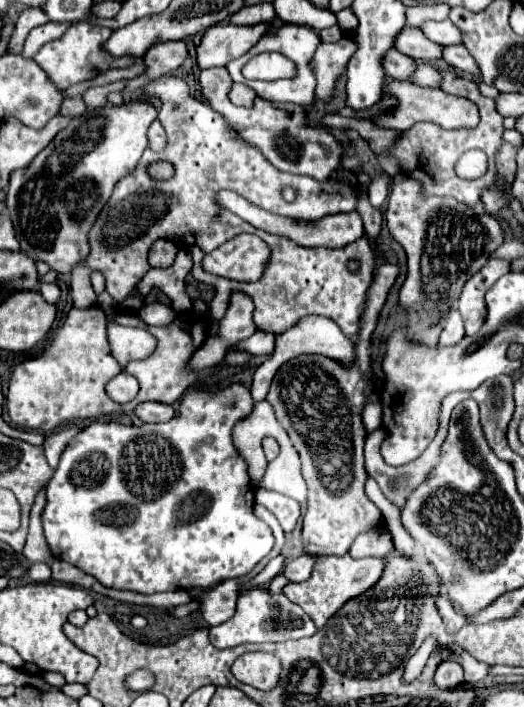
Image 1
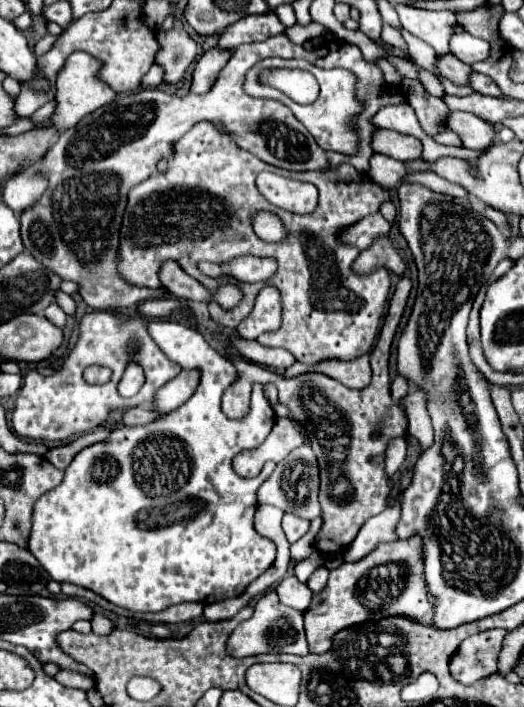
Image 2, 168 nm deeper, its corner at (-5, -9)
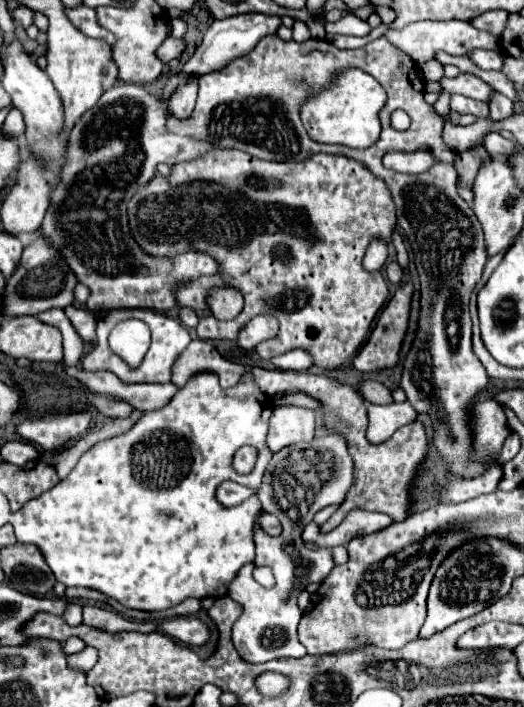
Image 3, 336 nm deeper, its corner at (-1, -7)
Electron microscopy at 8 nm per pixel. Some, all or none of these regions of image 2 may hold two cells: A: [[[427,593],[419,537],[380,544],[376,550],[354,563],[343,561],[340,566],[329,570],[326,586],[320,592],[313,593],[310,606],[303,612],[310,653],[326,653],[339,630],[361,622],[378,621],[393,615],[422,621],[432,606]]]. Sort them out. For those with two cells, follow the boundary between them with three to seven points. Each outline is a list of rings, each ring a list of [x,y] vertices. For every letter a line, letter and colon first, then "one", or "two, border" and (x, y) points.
A: one

